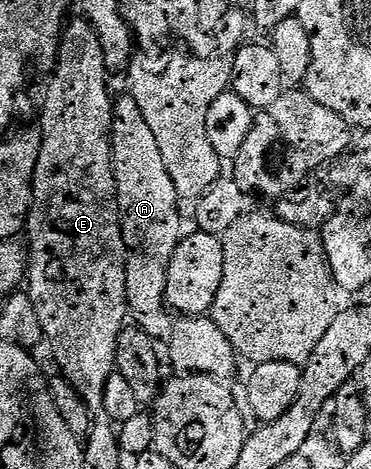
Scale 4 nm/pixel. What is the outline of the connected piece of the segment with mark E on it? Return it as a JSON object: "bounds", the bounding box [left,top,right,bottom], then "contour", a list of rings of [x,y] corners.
{"bounds":[26,19,130,404],"contour":[[[79,19],[74,21],[72,25],[69,23],[63,33],[62,45],[58,52],[58,63],[55,65],[55,67],[57,66],[56,77],[53,78],[52,85],[48,88],[48,97],[44,100],[44,113],[41,114],[40,121],[38,121],[38,127],[41,134],[44,135],[44,141],[38,158],[36,177],[32,180],[32,210],[28,214],[26,225],[26,237],[28,236],[28,244],[26,243],[28,251],[26,256],[26,291],[33,302],[34,310],[38,314],[38,319],[44,331],[44,340],[48,344],[49,342],[52,343],[52,352],[56,355],[56,364],[64,371],[61,372],[63,379],[67,380],[68,385],[80,395],[82,402],[85,404],[88,396],[106,394],[106,381],[110,378],[110,374],[116,371],[118,338],[129,319],[130,309],[128,295],[126,294],[128,251],[124,248],[124,239],[120,229],[120,209],[116,206],[116,183],[112,173],[112,106],[114,100],[111,95],[108,97],[109,77],[104,71],[102,46],[87,19]]]}

